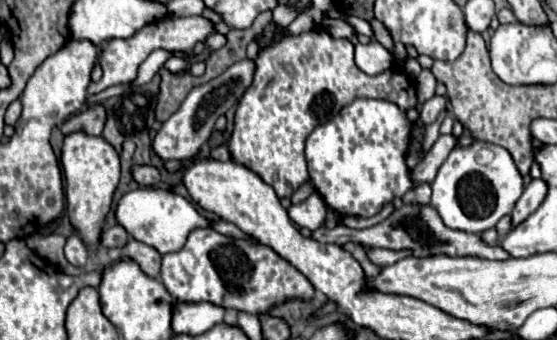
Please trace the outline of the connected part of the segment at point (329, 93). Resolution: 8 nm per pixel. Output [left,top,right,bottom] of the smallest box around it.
[230,28,417,198]

